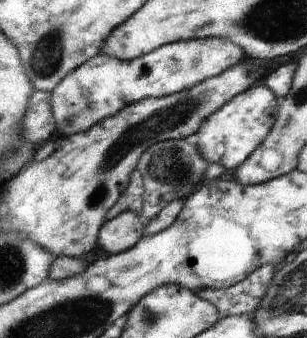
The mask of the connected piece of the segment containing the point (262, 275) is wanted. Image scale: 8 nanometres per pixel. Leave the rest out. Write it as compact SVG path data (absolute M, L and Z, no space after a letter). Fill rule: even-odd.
M273 265L259 267L242 282L227 288L203 288L196 291L203 300L209 300L218 308L221 318L253 313L265 298L265 291L272 283Z

